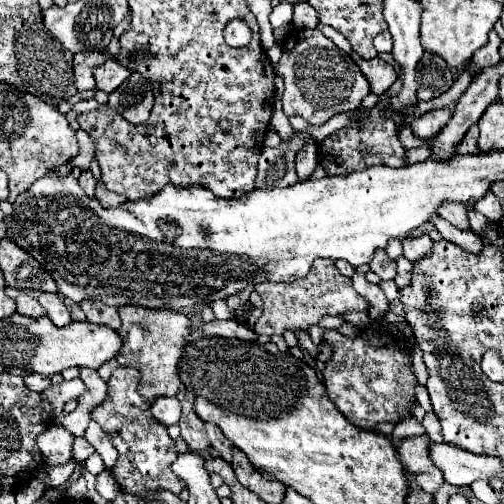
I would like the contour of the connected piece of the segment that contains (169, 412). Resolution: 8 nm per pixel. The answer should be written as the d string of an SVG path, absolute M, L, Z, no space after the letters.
M157 398L151 406L151 412L153 412L153 418L157 422L161 422L163 426L171 426L171 424L177 424L179 422L179 416L181 416L181 404L177 398Z

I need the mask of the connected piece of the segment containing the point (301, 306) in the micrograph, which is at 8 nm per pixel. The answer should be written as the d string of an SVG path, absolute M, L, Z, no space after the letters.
M317 258L305 278L299 278L297 282L263 282L257 284L257 294L263 300L263 314L255 322L253 330L257 334L273 336L279 334L283 336L285 330L291 330L299 334L301 330L309 332L311 326L319 324L323 316L339 316L349 310L367 310L369 304L355 292L351 286L351 278L339 274L337 266L333 260Z

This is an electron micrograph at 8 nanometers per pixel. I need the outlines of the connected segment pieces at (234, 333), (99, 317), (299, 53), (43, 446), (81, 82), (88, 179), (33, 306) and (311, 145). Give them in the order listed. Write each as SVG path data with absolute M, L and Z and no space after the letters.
M231 318L231 320L213 320L213 322L205 322L203 324L203 334L211 336L227 336L227 338L239 338L239 340L255 340L257 334L243 322Z
M85 300L85 302L81 302L81 310L85 312L87 320L93 324L103 324L113 330L119 330L119 326L121 326L121 318L119 318L117 310L111 306L103 306L99 302Z
M295 28L283 42L283 56L275 66L277 76L285 80L281 106L287 116L303 116L309 124L321 126L331 116L353 112L369 94L369 82L349 54L339 50L321 30Z
M49 426L41 436L37 436L37 446L43 454L43 460L49 466L67 464L71 460L71 446L73 446L73 434L65 430L63 426Z
M79 52L73 58L73 74L75 74L75 86L77 90L93 90L95 78L93 68L101 66L109 56L103 52Z
M83 170L81 176L79 176L79 186L85 190L87 196L93 196L95 194L95 178L89 170Z
M7 288L7 294L17 302L17 312L19 314L25 314L25 316L31 316L31 318L37 318L37 316L43 316L45 310L39 306L39 302L19 290L11 290Z
M313 138L307 140L305 148L301 148L301 152L297 152L295 164L297 164L299 180L307 180L313 174L313 170L317 166L317 144Z

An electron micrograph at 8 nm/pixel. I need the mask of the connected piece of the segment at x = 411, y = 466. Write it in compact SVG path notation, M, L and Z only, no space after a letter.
M427 434L411 436L411 438L401 440L401 444L397 446L397 456L405 468L407 478L413 478L417 486L435 494L437 488L443 484L443 476L439 468L431 462L427 448L429 448Z

